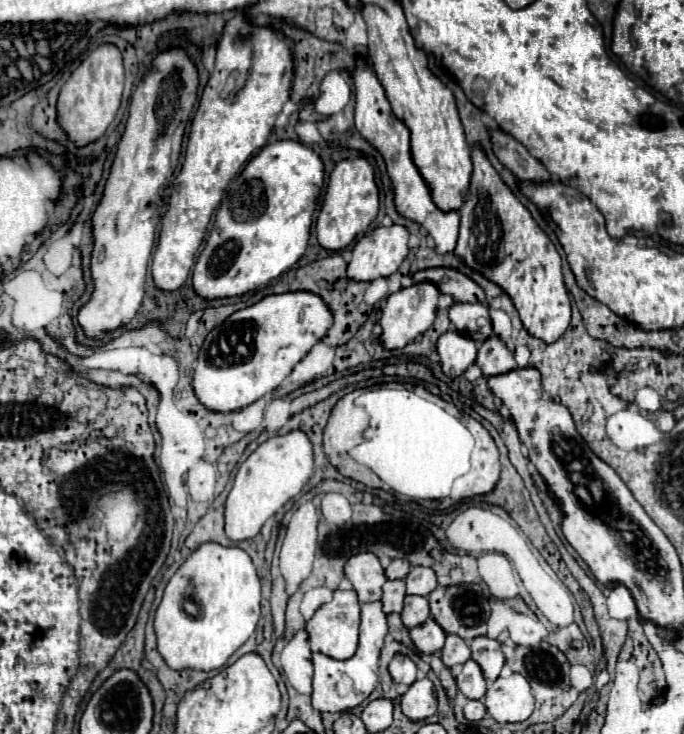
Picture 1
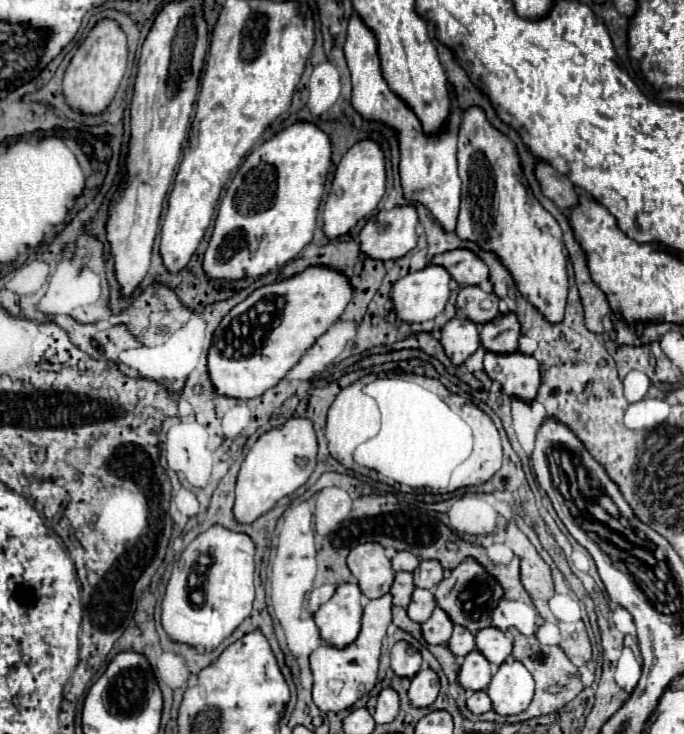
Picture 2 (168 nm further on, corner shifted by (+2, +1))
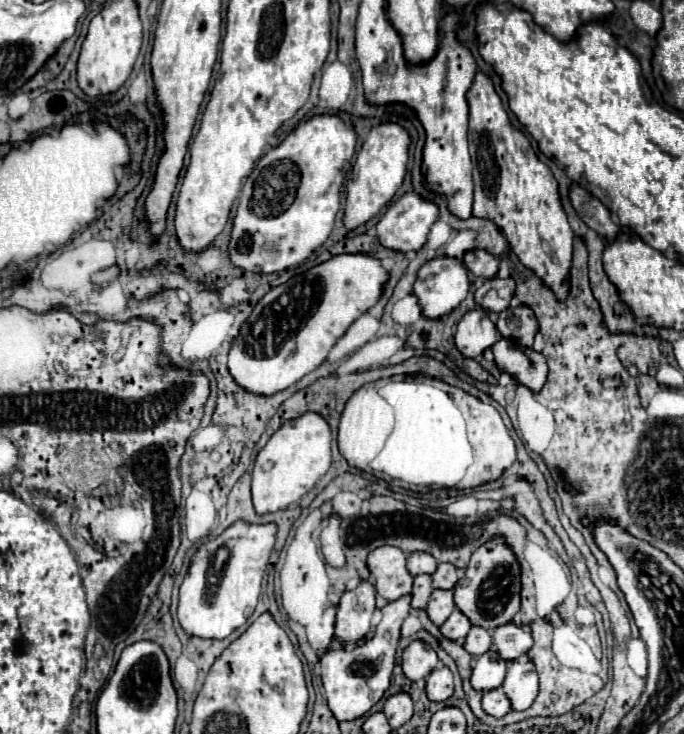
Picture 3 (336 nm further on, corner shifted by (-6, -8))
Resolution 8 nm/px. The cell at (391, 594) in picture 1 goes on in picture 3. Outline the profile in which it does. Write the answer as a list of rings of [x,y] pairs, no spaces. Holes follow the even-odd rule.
[[[416,575],[414,587],[412,587],[412,607],[424,609],[430,593],[432,593],[432,577],[430,575]]]

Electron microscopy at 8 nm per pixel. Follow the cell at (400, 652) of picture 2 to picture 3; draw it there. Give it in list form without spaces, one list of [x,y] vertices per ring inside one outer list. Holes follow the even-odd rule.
[[[412,641],[402,655],[402,669],[410,681],[426,679],[438,667],[436,653],[422,641]]]

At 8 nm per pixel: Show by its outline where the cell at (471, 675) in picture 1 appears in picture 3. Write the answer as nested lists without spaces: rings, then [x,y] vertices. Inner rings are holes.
[[[490,649],[478,657],[478,661],[472,669],[470,683],[476,691],[490,691],[490,689],[498,689],[502,685],[504,675],[506,675],[506,663],[498,657],[496,651]]]

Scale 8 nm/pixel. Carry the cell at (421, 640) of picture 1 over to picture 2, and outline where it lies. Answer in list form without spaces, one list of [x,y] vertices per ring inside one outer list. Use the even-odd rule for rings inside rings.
[[[436,608],[432,616],[422,624],[422,634],[428,644],[444,644],[450,640],[452,628],[454,622],[450,620],[450,616],[442,608]]]

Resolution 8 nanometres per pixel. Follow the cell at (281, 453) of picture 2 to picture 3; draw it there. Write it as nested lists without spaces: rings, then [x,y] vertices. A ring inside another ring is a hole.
[[[306,413],[298,419],[286,421],[266,443],[266,447],[258,453],[254,471],[252,471],[252,501],[258,515],[276,513],[286,509],[290,503],[298,501],[306,495],[318,479],[330,469],[332,453],[330,453],[330,427],[328,423],[316,415]]]

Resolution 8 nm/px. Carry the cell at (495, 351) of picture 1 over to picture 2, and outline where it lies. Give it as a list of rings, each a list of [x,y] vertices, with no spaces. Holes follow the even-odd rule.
[[[512,312],[498,314],[494,320],[480,324],[482,346],[492,352],[516,352],[520,336],[520,322]]]

